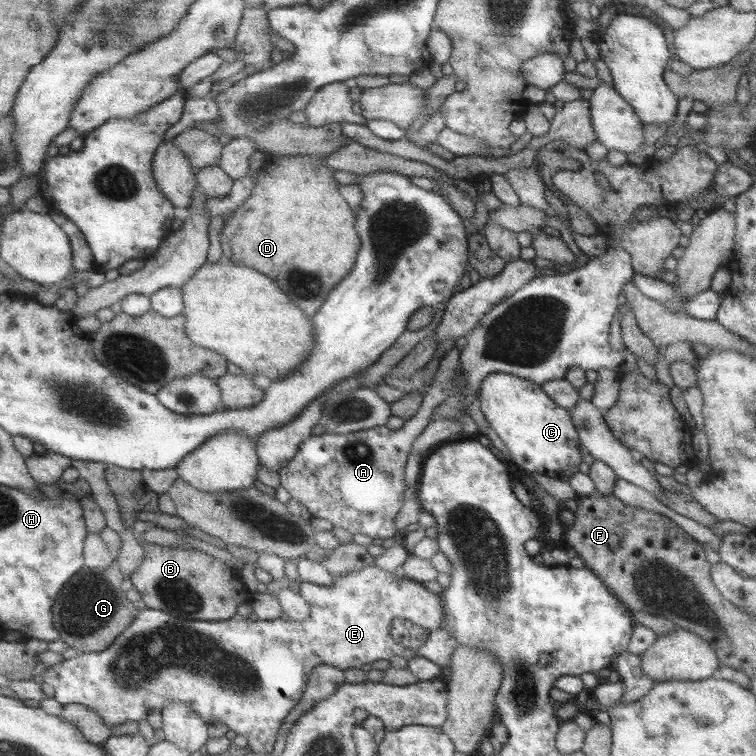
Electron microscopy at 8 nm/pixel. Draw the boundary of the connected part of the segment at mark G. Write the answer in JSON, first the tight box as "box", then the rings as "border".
{"box":[54,561,139,653],"border":[[[116,561],[109,567],[89,568],[85,565],[59,594],[55,606],[54,624],[62,632],[62,639],[82,653],[101,653],[129,629],[138,618],[139,608],[127,601],[126,574]]]}

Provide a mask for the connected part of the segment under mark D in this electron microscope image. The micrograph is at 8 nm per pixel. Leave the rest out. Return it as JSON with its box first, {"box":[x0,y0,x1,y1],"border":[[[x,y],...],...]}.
{"box":[220,155,362,317],"border":[[[267,155],[267,164],[257,176],[254,192],[223,226],[220,235],[223,257],[242,266],[255,266],[257,270],[263,270],[263,274],[271,274],[271,278],[275,278],[279,286],[287,290],[291,300],[295,300],[297,306],[314,317],[333,289],[347,274],[352,273],[357,262],[362,244],[355,228],[358,215],[339,192],[341,184],[335,180],[335,170],[326,166],[321,157]]]}

